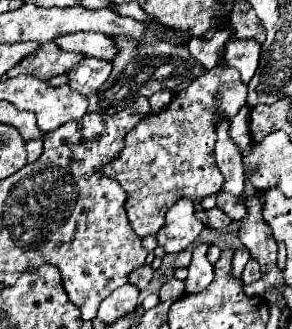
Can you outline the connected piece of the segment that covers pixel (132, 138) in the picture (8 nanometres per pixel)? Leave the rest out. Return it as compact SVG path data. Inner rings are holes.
M215 65L203 77L195 79L187 89L175 93L171 103L159 111L143 117L125 137L121 153L101 165L101 175L115 179L127 191L129 225L139 239L155 235L165 223L165 213L179 201L201 201L207 195L221 191L223 177L215 165L215 119L231 119L247 97L247 85L241 83L239 71L227 65Z

